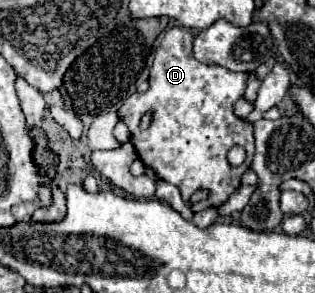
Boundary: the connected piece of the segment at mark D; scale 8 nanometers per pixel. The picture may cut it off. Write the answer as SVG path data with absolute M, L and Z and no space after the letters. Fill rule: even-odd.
M172 27L164 33L150 69L150 89L130 95L118 109L118 117L128 125L130 141L140 161L150 167L158 179L178 187L186 203L196 189L210 191L206 201L188 203L190 209L198 213L208 207L220 207L240 187L244 171L252 165L254 135L252 123L234 115L234 103L244 95L248 75L196 61L192 41L194 35L184 27ZM146 111L154 111L154 121L142 131L140 117ZM232 145L246 149L246 161L240 167L232 167L226 161L226 153Z

